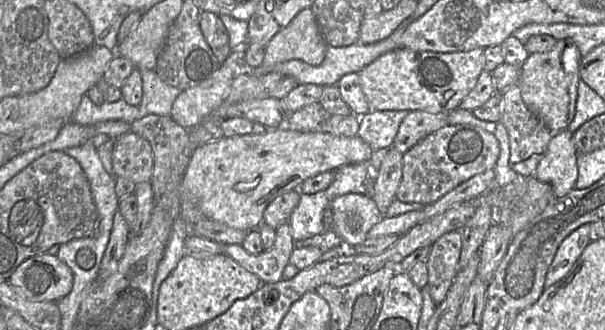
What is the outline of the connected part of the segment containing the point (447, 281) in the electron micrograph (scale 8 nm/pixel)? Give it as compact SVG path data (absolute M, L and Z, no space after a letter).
M460 230L444 234L430 247L425 260L428 270L427 286L437 306L444 300L459 270L461 247Z

